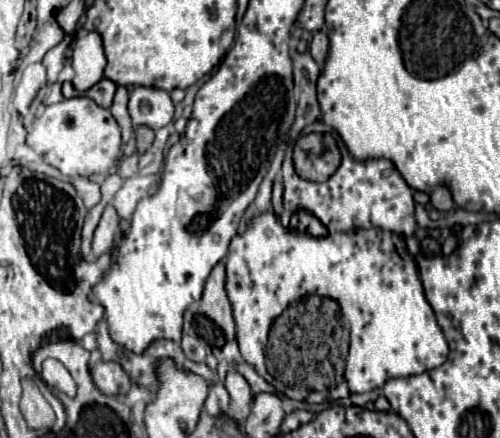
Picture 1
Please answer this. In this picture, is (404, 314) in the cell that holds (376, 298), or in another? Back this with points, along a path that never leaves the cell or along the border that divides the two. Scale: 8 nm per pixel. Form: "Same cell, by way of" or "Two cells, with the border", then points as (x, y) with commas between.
Same cell, by way of (388, 305)

